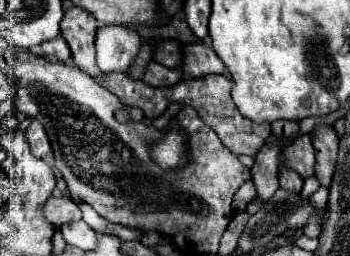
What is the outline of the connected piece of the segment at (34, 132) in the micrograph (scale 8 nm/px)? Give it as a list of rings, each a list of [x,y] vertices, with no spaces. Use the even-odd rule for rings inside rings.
[[[32,121],[30,127],[26,129],[26,135],[28,135],[28,143],[30,143],[30,149],[36,157],[44,157],[46,153],[50,153],[50,141],[48,141],[48,135],[42,127],[40,121]]]

